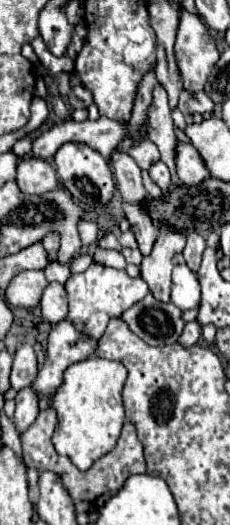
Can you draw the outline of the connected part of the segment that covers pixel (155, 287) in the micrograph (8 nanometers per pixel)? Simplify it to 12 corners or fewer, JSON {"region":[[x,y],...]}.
{"region":[[162,228],[140,276],[158,302],[170,302],[172,258],[186,236]]}

